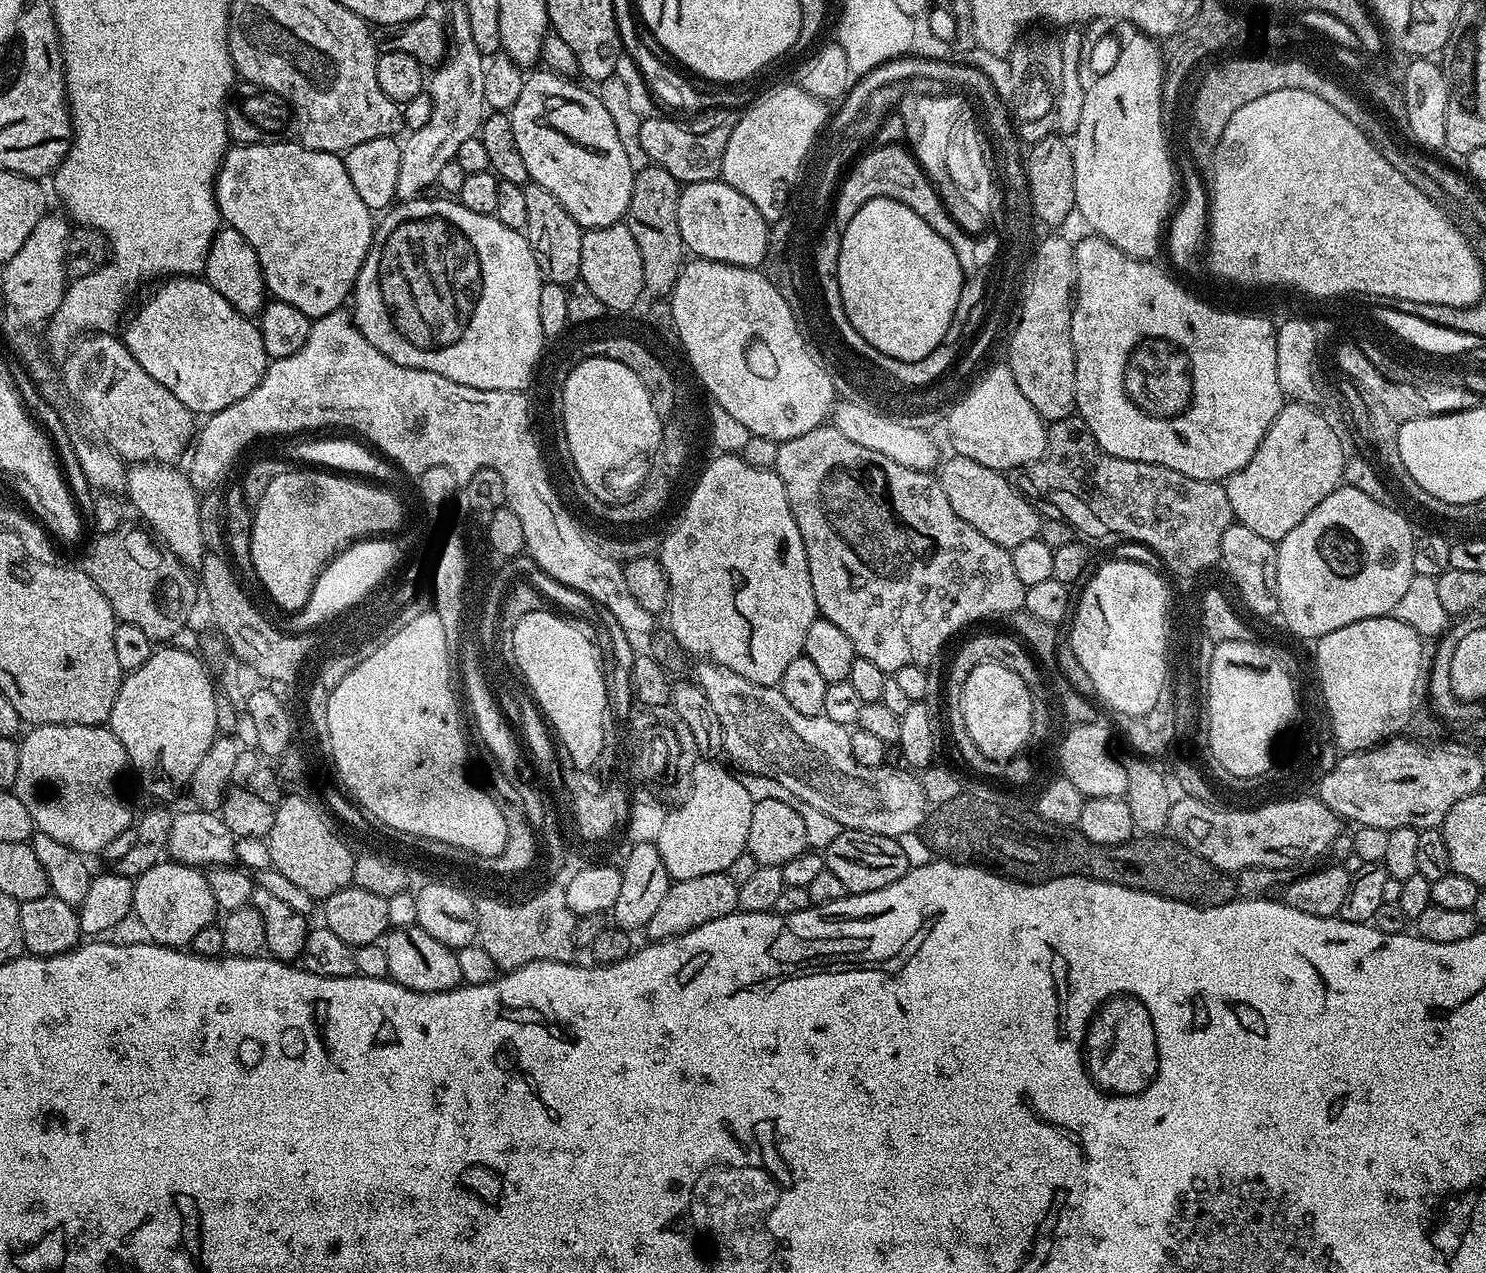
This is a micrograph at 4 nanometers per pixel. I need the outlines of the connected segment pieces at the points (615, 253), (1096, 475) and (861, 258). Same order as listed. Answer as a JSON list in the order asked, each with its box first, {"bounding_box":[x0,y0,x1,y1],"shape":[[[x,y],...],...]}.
[{"bounding_box":[580,223,640,314],"shape":[[[627,223],[590,228],[584,232],[580,280],[590,290],[590,294],[594,294],[598,302],[604,304],[605,309],[612,311],[613,308],[617,314],[624,314],[640,290],[638,242],[634,242],[634,234],[630,234]]]},{"bounding_box":[1014,414,1234,572],"shape":[[[1079,414],[1053,420],[1047,425],[1047,429],[1048,450],[1044,457],[1035,464],[1019,469],[1014,476],[1016,487],[1025,496],[1037,501],[1049,500],[1060,511],[1057,513],[1081,537],[1093,536],[1100,540],[1103,536],[1117,536],[1120,540],[1145,544],[1150,551],[1160,555],[1161,565],[1165,569],[1176,568],[1180,572],[1192,572],[1193,569],[1208,564],[1216,556],[1221,532],[1234,523],[1230,498],[1226,498],[1223,483],[1186,478],[1186,474],[1178,474],[1178,470],[1170,470],[1166,466],[1118,458],[1098,446],[1094,434],[1090,434],[1086,422]]]},{"bounding_box":[838,198,964,365],"shape":[[[874,198],[863,204],[856,214],[847,217],[847,221],[852,228],[844,236],[844,286],[838,291],[838,300],[841,305],[848,304],[847,315],[858,318],[860,330],[856,336],[901,365],[926,359],[936,347],[944,344],[954,310],[958,310],[964,285],[964,271],[958,262],[958,254],[954,254],[950,242],[942,238],[942,234],[922,222],[910,206],[894,198]]]}]

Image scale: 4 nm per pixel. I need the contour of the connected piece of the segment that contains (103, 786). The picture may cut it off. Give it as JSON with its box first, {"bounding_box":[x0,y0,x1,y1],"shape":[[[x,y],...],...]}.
{"bounding_box":[14,724,133,854],"shape":[[[38,724],[23,733],[19,746],[14,793],[29,811],[36,832],[50,834],[79,852],[100,854],[133,823],[132,812],[120,793],[120,779],[129,767],[128,755],[111,728]]]}

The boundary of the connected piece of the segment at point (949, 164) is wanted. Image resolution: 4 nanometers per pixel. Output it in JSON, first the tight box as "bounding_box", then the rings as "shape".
{"bounding_box":[914,94,996,234],"shape":[[[960,94],[924,95],[924,140],[914,140],[914,155],[925,169],[944,167],[948,176],[938,180],[940,198],[956,225],[969,234],[984,234],[989,231],[990,205],[996,192],[992,189],[992,172],[980,145],[976,116],[967,103],[969,101]]]}

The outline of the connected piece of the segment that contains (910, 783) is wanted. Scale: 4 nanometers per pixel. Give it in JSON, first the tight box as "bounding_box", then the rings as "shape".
{"bounding_box":[694,662,930,838],"shape":[[[711,662],[697,664],[700,665],[696,668],[694,680],[704,691],[706,698],[710,698],[710,706],[714,709],[714,714],[718,714],[718,722],[722,722],[724,752],[732,755],[738,763],[748,764],[749,773],[776,779],[789,797],[795,798],[800,804],[809,803],[828,814],[844,830],[853,828],[859,832],[873,832],[879,836],[895,838],[907,832],[915,832],[925,823],[930,803],[924,796],[921,781],[907,767],[888,768],[887,763],[862,766],[862,762],[854,758],[854,750],[850,750],[852,732],[845,725],[830,722],[830,718],[822,714],[798,714],[798,710],[794,710],[794,706],[790,706],[790,702],[782,698],[779,687],[750,682],[750,678],[742,678],[742,674],[726,670],[726,666]]]}

